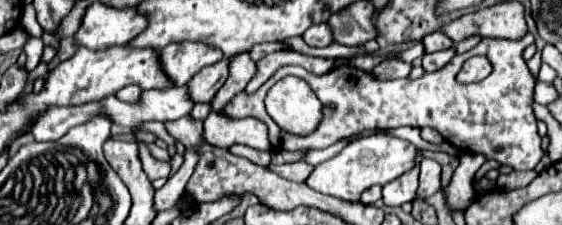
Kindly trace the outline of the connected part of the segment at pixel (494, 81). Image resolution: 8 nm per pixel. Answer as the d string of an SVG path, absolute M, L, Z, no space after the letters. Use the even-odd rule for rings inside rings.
M525 35L519 41L507 41L507 39L481 39L477 47L473 47L471 51L463 53L463 55L455 55L443 69L435 71L435 73L427 73L419 79L395 79L395 81L381 81L375 79L371 73L361 71L353 65L339 65L335 69L331 69L325 75L313 75L309 71L305 71L303 67L291 67L285 65L281 67L265 85L261 85L255 93L247 95L245 91L237 93L223 109L221 115L231 117L231 119L245 119L245 117L257 117L261 119L267 129L269 129L269 141L273 151L307 151L307 149L325 149L333 143L337 143L343 137L351 137L363 129L395 129L395 127L431 127L437 129L443 139L447 143L451 143L453 147L457 147L459 151L467 151L467 153L481 153L487 159L495 159L501 165L509 165L511 169L523 171L523 169L535 169L535 165L541 161L541 157L545 155L545 151L541 149L541 137L537 133L537 117L533 113L533 87L535 87L535 77L529 73L527 63L523 59L523 51L533 43L533 35ZM473 55L483 55L489 59L493 71L487 79L479 81L479 83L471 83L471 85L463 85L457 83L455 77L459 73L459 69L463 67L463 63L473 57ZM287 75L295 75L301 77L309 83L309 87L313 89L313 93L319 97L319 101L323 103L323 121L319 125L319 129L313 135L307 137L295 137L287 131L281 131L277 127L277 123L267 115L265 111L265 95L271 89L271 85L275 85L279 79L287 77Z

